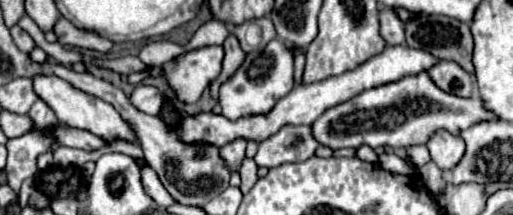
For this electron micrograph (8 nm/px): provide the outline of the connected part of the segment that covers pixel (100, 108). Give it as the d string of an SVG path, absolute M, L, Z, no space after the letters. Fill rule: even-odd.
M38 74L38 76L32 76L32 84L34 84L34 94L38 98L42 98L50 108L52 112L56 114L56 118L70 126L70 128L82 128L82 130L88 130L88 132L94 132L96 136L102 136L106 140L118 140L118 138L124 138L124 140L130 140L130 142L138 142L136 140L136 134L134 130L130 128L130 124L126 124L120 114L104 100L96 98L96 96L90 96L78 88L74 88L70 82L58 78L58 76L50 76L50 74Z

